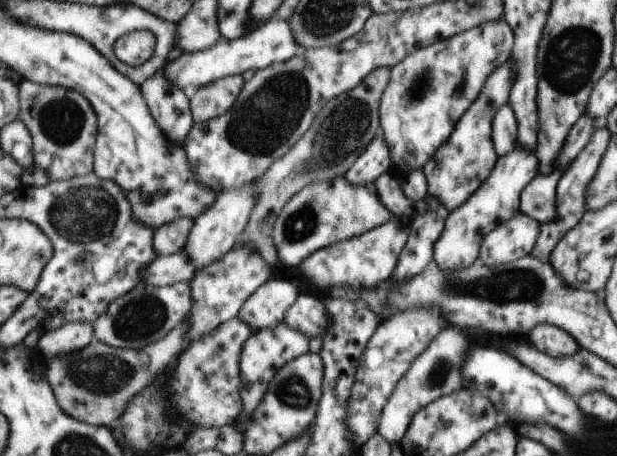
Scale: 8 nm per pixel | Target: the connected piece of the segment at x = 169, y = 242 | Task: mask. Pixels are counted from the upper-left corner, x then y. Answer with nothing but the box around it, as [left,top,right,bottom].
[153,218,194,256]

